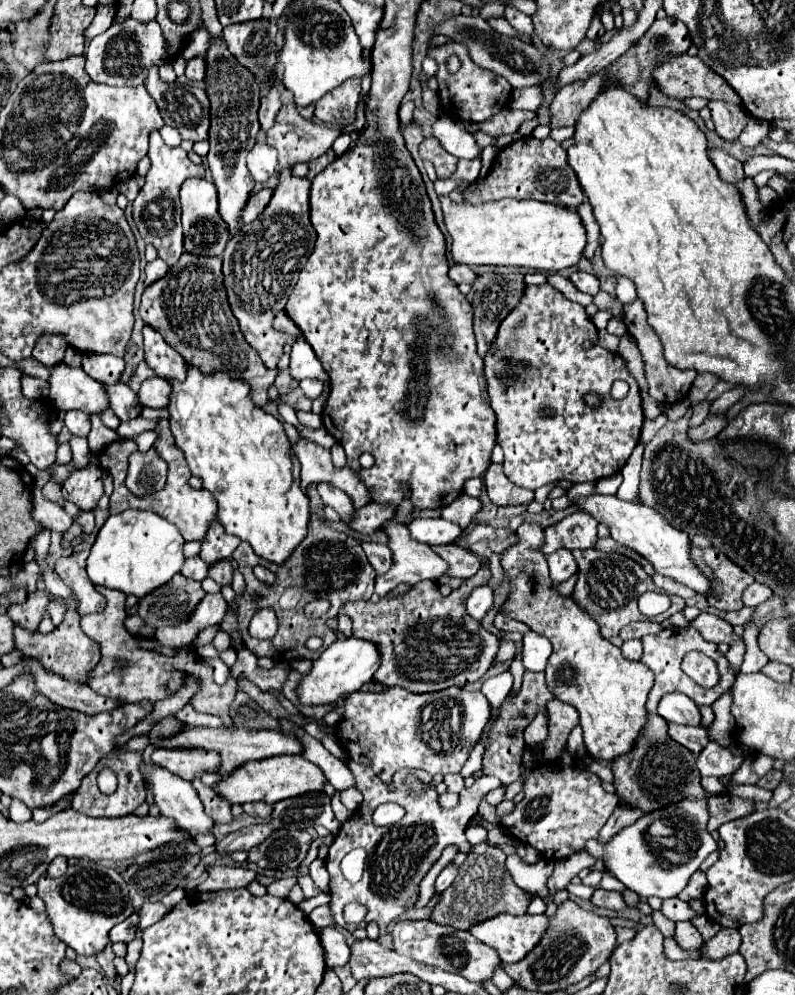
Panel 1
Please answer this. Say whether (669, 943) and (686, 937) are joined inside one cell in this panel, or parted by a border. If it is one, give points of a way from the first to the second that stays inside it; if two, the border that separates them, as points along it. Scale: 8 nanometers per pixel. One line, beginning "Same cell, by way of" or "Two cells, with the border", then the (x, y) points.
Two cells, with the border (674, 937), (674, 940), (676, 940), (678, 946), (680, 946), (682, 950), (694, 951), (701, 949)

